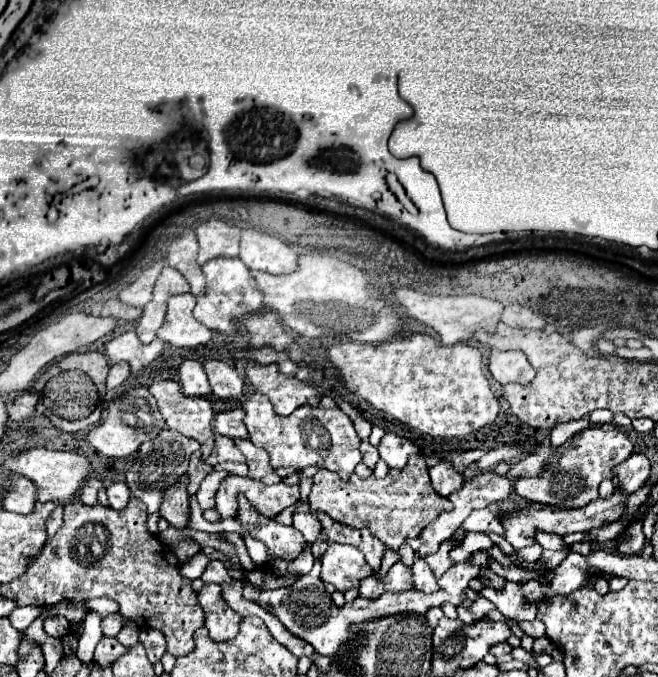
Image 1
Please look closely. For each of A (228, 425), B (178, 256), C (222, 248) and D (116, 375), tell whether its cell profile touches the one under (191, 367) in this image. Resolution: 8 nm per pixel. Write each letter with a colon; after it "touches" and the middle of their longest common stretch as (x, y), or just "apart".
A: apart
B: apart
C: apart
D: apart

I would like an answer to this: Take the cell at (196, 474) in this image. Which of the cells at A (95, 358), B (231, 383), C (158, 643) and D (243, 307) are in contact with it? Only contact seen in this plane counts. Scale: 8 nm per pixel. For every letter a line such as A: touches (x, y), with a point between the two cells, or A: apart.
A: apart
B: apart
C: apart
D: apart

